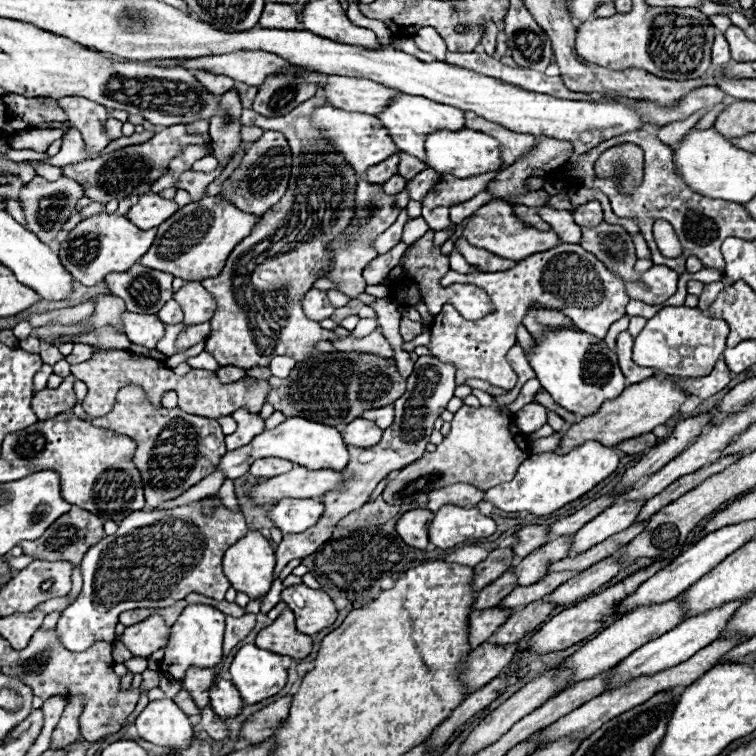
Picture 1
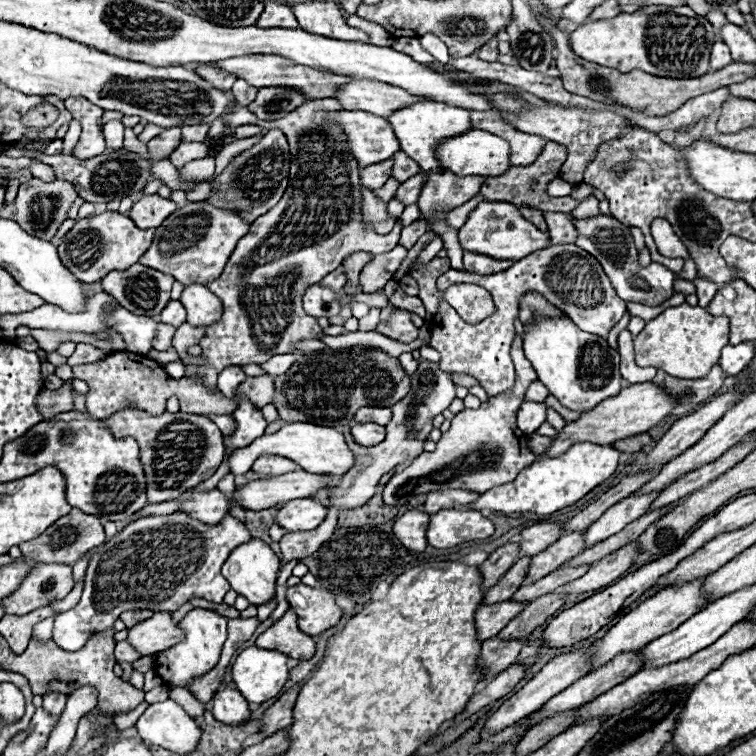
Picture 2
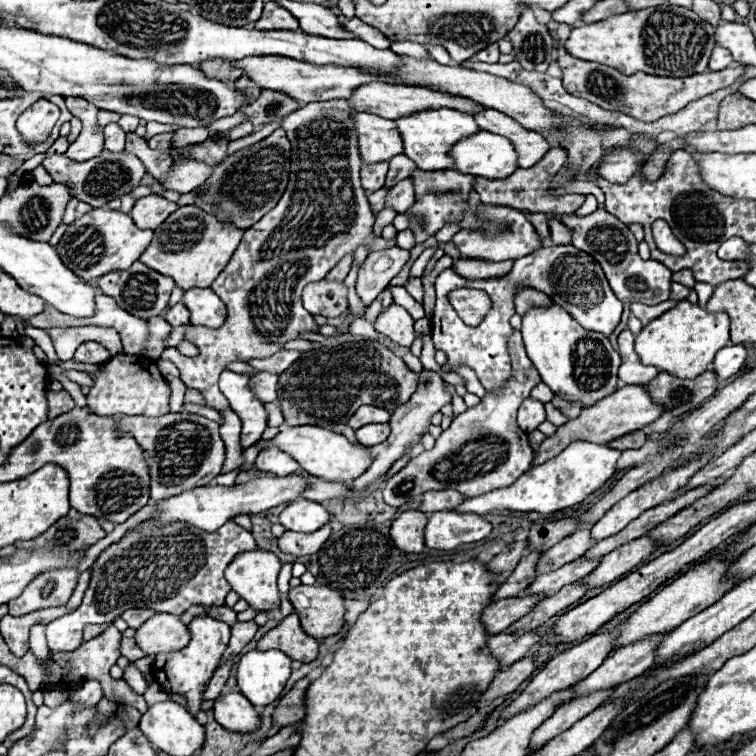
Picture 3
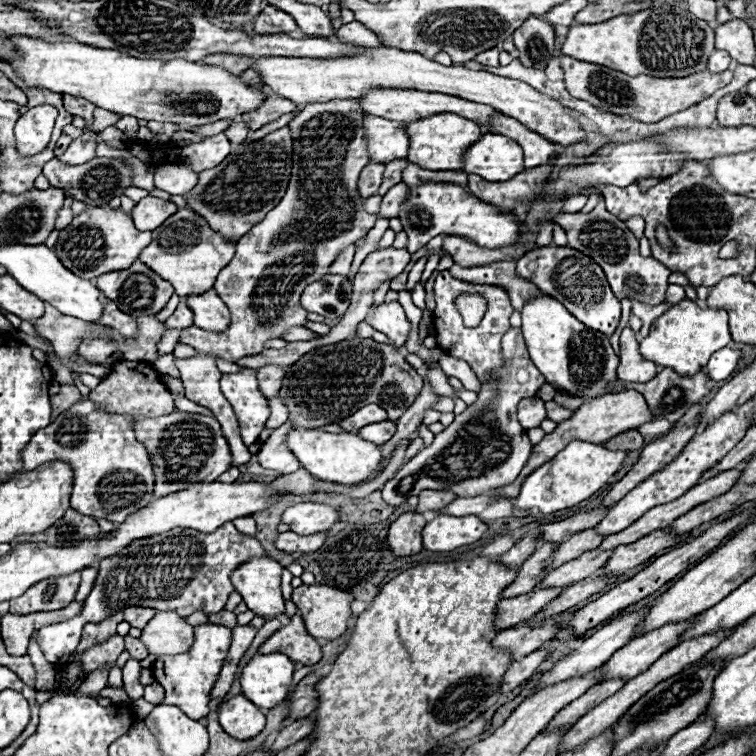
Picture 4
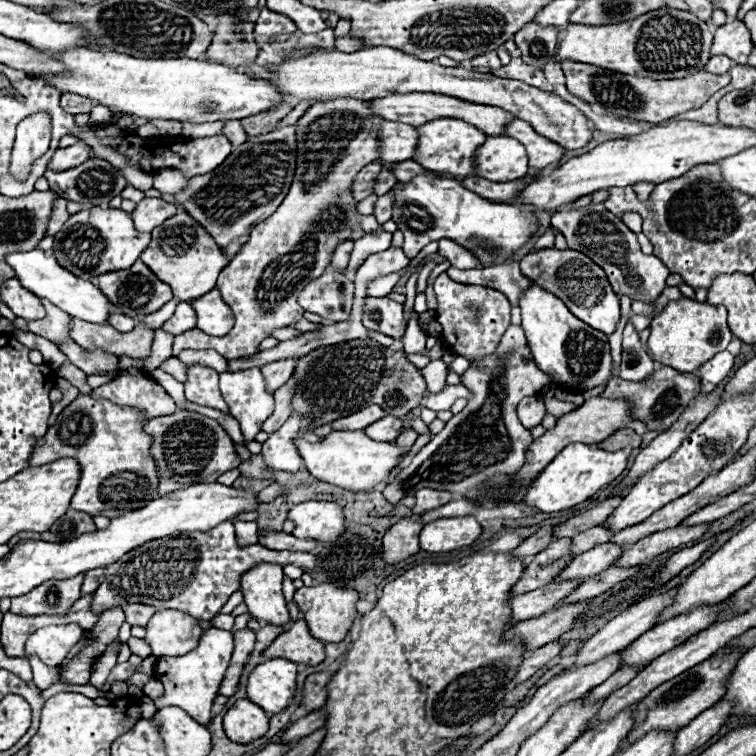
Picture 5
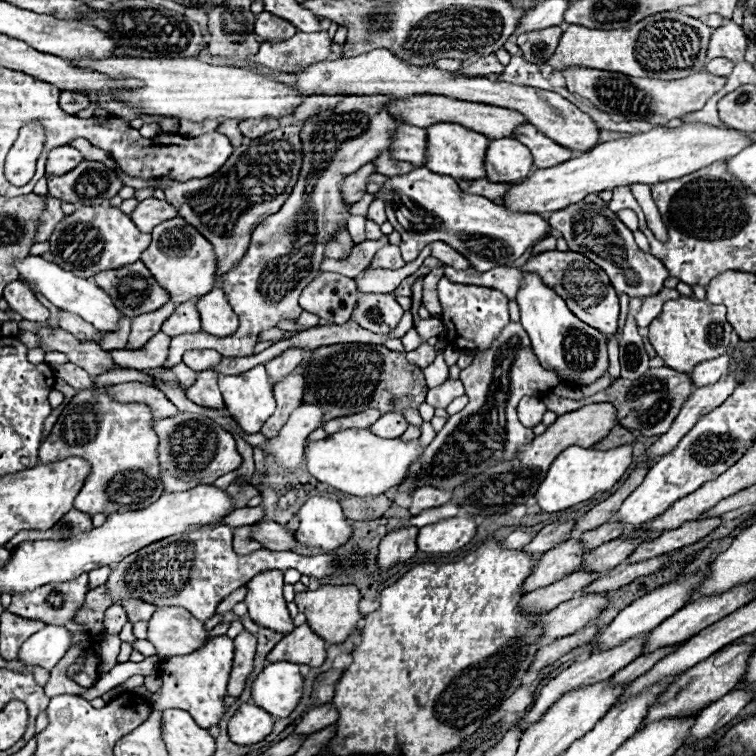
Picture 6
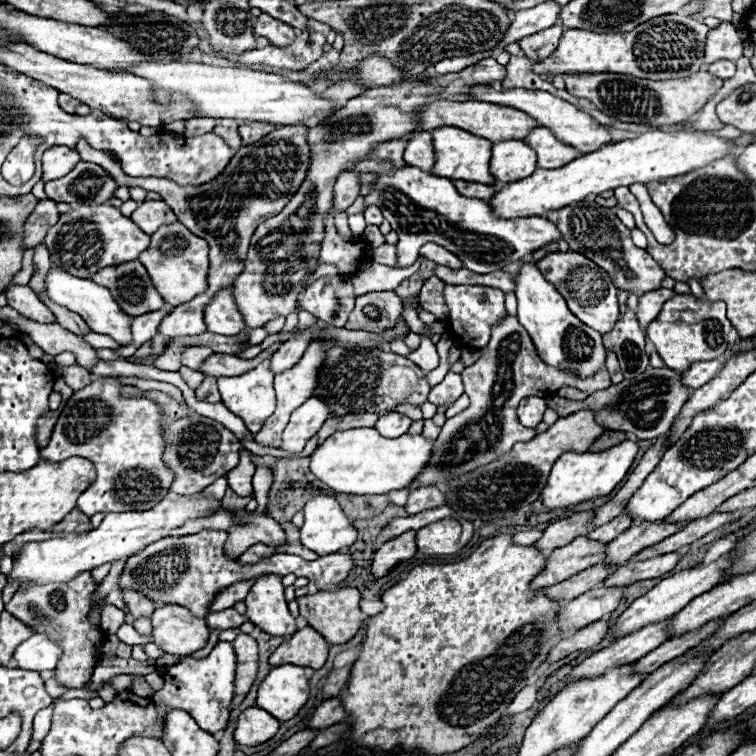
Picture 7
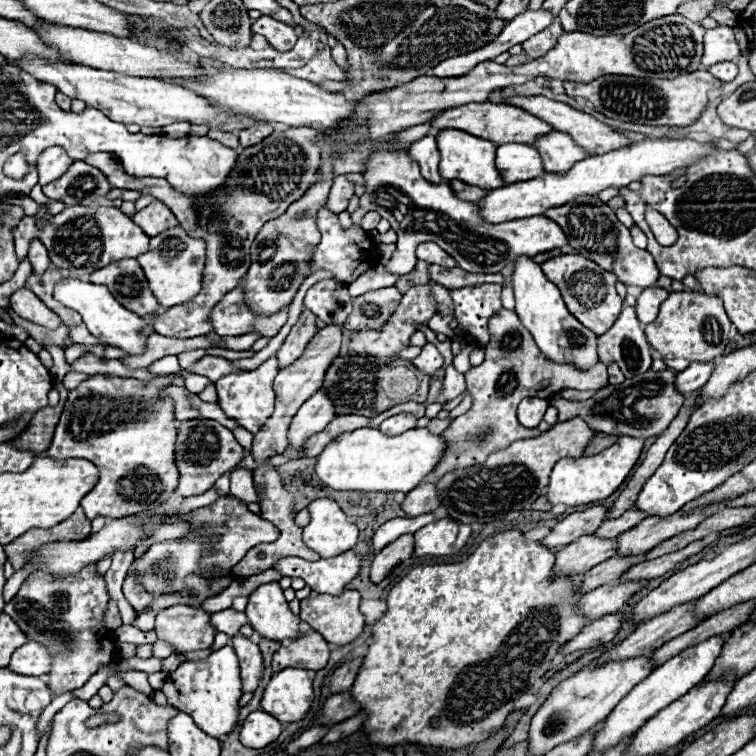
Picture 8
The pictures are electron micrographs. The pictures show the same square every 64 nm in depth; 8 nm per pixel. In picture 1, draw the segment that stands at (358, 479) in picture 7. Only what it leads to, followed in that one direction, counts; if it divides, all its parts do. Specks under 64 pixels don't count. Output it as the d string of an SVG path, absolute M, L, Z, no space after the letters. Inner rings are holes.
M300 416L286 418L282 424L278 424L272 430L260 432L248 446L240 450L228 450L218 466L216 472L222 472L224 478L240 478L248 472L250 464L258 458L284 458L294 464L306 466L310 470L320 470L320 468L332 468L332 470L344 470L348 464L348 450L346 444L342 442L342 434L334 426L326 426L320 422L310 422Z

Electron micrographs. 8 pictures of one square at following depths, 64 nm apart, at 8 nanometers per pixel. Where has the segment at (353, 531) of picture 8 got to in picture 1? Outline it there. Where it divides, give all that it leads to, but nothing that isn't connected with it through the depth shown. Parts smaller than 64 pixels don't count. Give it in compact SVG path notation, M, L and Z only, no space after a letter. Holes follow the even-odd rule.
M284 498L270 508L268 518L282 534L300 534L306 528L314 526L322 516L322 512L324 512L324 506L318 500Z

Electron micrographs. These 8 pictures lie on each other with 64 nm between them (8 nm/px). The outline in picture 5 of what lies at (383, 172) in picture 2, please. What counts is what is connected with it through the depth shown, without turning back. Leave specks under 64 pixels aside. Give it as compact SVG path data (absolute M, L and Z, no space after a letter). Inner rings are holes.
M372 162L368 166L364 166L364 170L360 170L360 174L356 176L354 184L352 184L352 194L354 198L360 202L366 196L374 194L374 186L376 186L376 178L382 172L382 164L380 162Z

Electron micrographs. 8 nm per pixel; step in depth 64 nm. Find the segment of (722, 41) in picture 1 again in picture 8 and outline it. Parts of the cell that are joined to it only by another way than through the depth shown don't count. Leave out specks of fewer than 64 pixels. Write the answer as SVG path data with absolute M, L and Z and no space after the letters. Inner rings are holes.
M718 62L718 64L710 66L708 72L714 74L722 82L732 82L736 78L736 74L738 74L738 68L736 68L734 62Z

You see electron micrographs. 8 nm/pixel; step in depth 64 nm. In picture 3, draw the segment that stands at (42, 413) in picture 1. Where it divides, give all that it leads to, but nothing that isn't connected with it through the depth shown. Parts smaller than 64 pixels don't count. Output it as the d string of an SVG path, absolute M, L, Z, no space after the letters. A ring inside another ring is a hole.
M60 390L60 392L46 392L46 398L48 398L48 418L50 420L54 420L56 416L60 416L60 414L64 414L64 412L68 412L68 410L72 410L74 408L74 400L72 400L72 396L66 392L66 390Z

